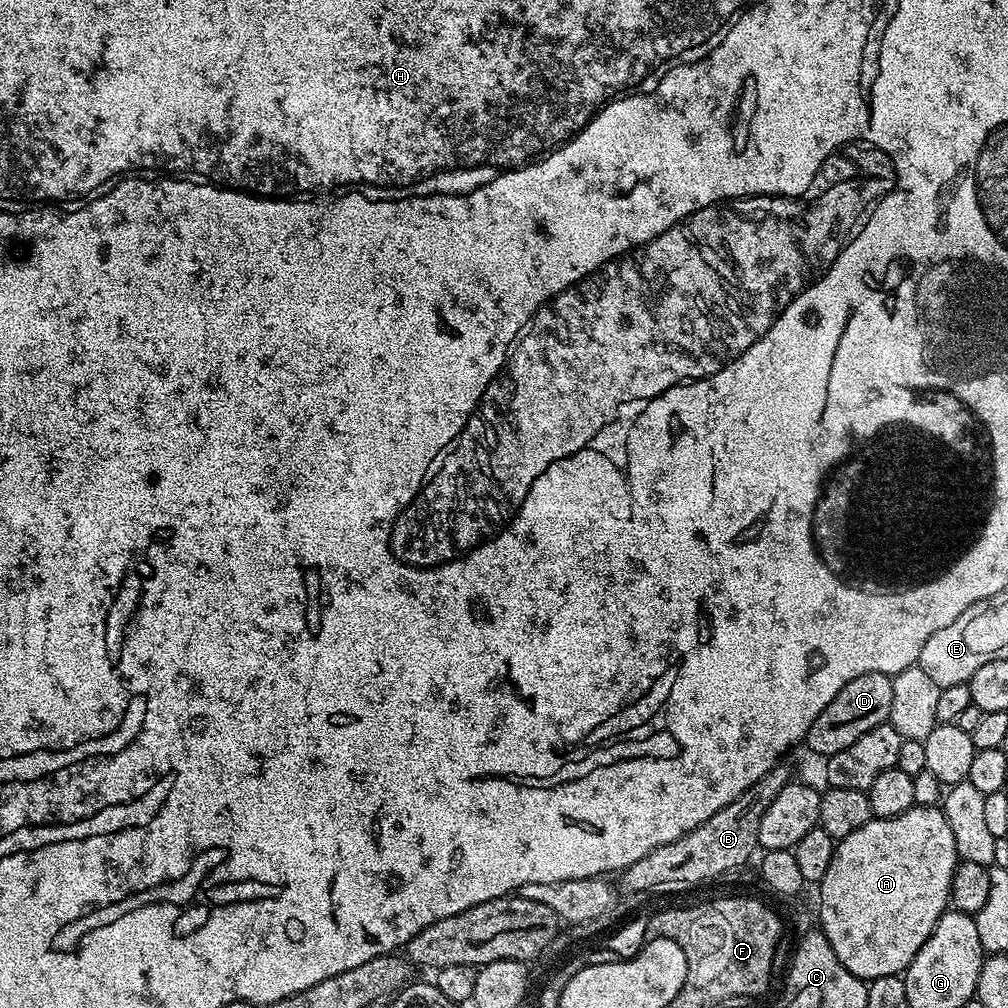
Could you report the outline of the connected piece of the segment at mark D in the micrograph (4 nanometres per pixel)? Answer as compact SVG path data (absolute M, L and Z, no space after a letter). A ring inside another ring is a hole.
M858 674L858 678L850 678L838 694L814 718L806 737L806 748L810 751L817 751L826 757L838 754L838 750L846 750L857 738L862 738L866 730L874 730L874 726L889 723L891 707L893 705L893 677L886 674Z

